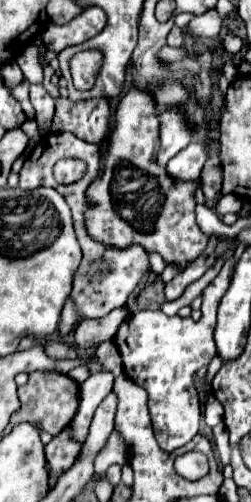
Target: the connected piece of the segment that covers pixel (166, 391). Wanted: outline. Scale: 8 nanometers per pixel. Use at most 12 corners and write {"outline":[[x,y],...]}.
{"outline":[[235,256],[203,290],[202,316],[139,310],[113,338],[149,394],[165,452],[199,430],[195,372]]}

